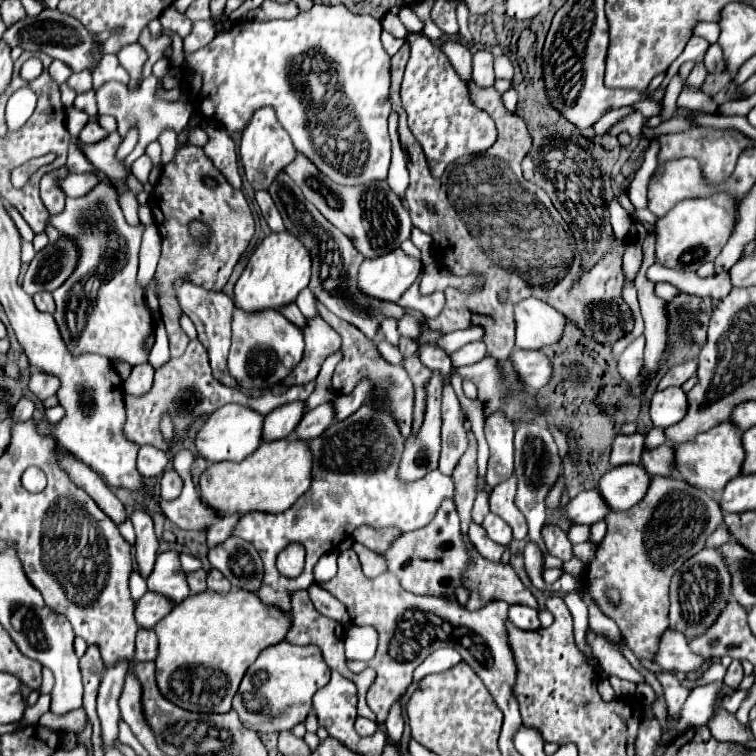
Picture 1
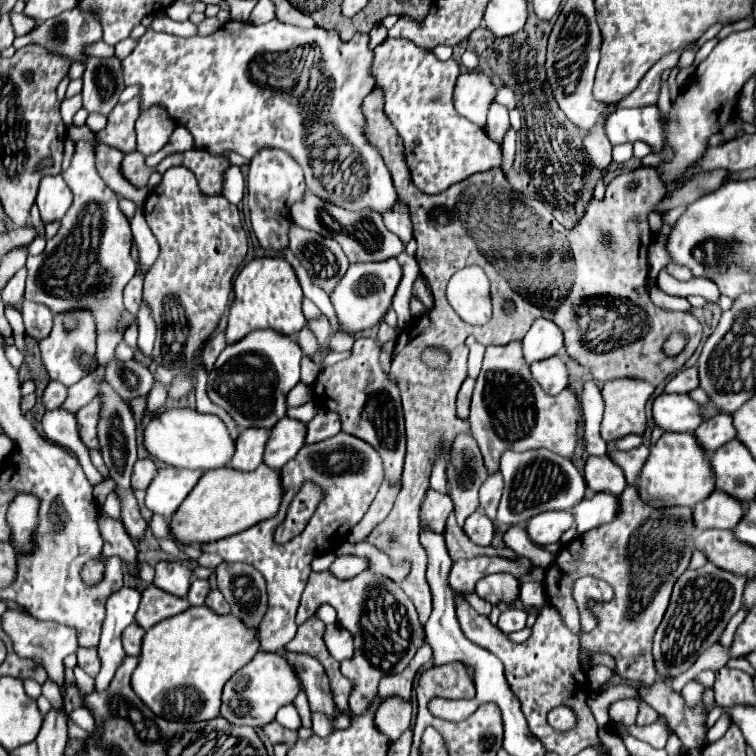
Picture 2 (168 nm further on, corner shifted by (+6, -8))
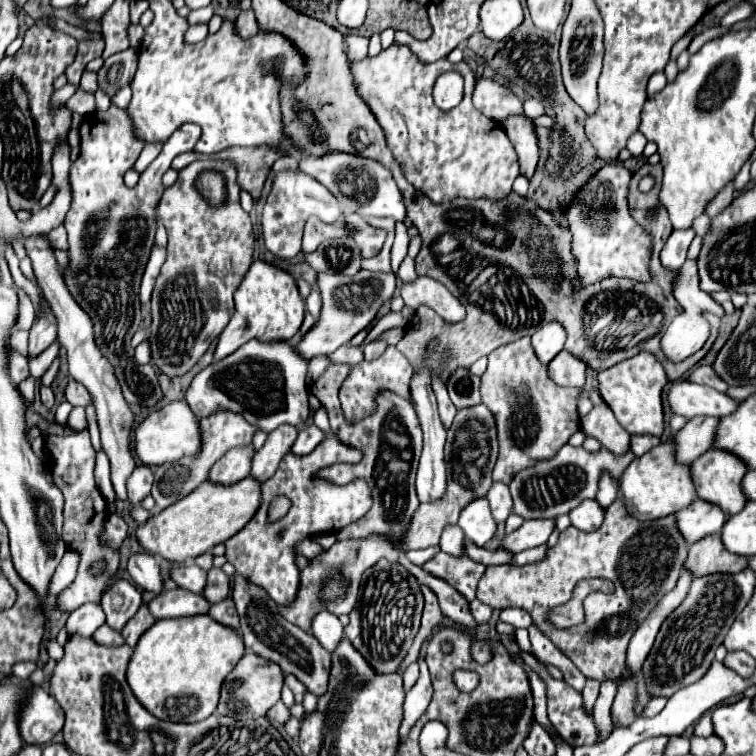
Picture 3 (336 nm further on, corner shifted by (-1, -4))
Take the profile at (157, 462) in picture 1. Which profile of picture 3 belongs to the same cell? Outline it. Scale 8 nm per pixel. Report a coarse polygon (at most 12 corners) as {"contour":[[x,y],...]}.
{"contour":[[139,464],[127,478],[131,506],[149,494],[153,472]]}

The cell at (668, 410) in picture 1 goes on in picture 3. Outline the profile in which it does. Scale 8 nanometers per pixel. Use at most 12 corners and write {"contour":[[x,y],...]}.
{"contour":[[673,382],[671,410],[687,420],[723,418],[739,408],[729,394]]}

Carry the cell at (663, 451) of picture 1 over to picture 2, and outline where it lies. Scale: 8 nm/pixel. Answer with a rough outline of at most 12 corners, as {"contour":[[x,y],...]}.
{"contour":[[648,448],[628,452],[610,452],[610,458],[620,464],[628,484],[636,484]]}

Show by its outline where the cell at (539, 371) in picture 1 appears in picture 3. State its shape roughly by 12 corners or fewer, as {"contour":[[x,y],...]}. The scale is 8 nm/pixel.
{"contour":[[561,350],[549,362],[551,378],[561,386],[583,388],[583,360]]}

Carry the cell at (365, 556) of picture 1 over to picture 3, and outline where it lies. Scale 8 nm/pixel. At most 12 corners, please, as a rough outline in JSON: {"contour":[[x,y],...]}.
{"contour":[[437,546],[425,550],[411,550],[409,560],[421,566],[431,560]]}

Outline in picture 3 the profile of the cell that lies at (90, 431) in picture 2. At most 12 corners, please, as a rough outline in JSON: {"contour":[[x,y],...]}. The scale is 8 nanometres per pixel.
{"contour":[[73,408],[67,424],[79,432],[87,428],[85,408]]}

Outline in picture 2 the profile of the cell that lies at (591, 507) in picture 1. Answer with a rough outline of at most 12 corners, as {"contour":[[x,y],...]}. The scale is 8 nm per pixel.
{"contour":[[544,512],[530,520],[528,534],[538,544],[560,542],[572,512]]}

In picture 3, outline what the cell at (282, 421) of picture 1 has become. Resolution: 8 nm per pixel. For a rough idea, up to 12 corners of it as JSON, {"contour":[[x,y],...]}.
{"contour":[[233,448],[207,476],[213,484],[235,484],[249,476],[255,450]]}

